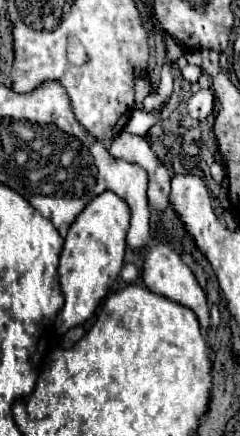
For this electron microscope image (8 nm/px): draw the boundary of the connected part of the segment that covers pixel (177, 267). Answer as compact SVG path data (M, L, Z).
M156 244L156 246L152 246L152 248L146 250L144 264L142 264L142 282L152 292L156 292L160 296L166 296L166 298L170 298L170 300L174 300L178 304L184 304L188 308L192 308L194 314L200 320L200 326L204 330L208 328L208 304L206 304L204 290L200 288L200 284L194 278L192 270L182 262L182 258L168 244Z

